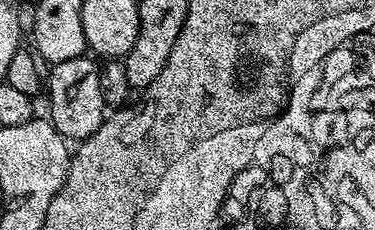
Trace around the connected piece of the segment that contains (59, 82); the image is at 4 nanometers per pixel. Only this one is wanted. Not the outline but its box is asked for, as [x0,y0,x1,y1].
[46,56,106,140]

